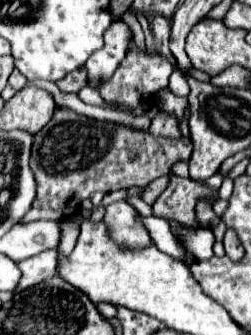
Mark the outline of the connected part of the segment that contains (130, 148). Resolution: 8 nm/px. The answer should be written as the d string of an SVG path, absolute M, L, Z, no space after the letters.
M59 108L49 120L49 124L35 134L35 148L31 150L31 168L37 180L37 196L35 196L35 204L31 206L31 212L27 212L27 216L21 222L65 220L77 214L81 202L97 190L113 192L127 186L147 186L151 180L169 174L175 162L189 160L191 150L193 150L193 142L189 136L181 136L181 138L153 136L149 130L137 130L115 122L101 122L81 116L67 108Z

